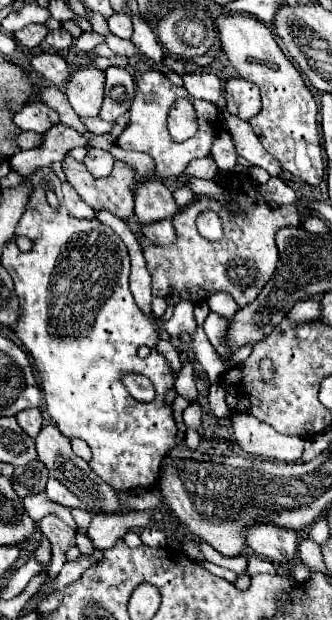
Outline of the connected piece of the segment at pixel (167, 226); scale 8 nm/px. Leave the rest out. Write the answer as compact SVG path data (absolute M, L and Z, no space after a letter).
M169 218L153 222L153 224L141 224L139 230L153 244L171 244L175 240L175 228Z

